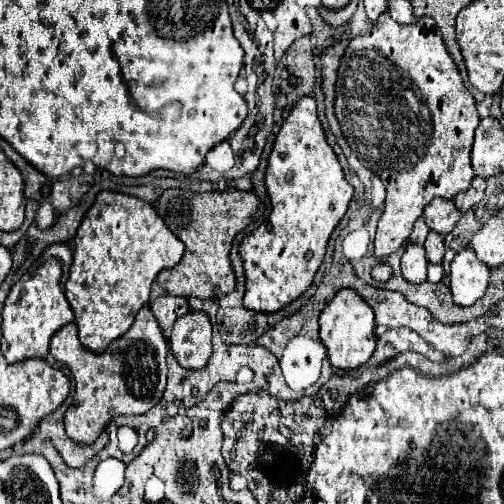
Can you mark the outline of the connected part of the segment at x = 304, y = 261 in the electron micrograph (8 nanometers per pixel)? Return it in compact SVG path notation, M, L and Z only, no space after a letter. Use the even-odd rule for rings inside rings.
M312 97L300 99L298 107L284 121L268 159L266 189L272 201L268 223L260 225L240 243L246 271L244 305L256 313L276 313L312 285L324 261L328 239L354 195L352 185L344 179L336 153L326 141ZM288 173L294 175L292 183L284 179Z

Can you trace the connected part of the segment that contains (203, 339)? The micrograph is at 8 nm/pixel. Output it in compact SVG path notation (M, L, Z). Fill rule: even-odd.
M188 311L178 317L170 333L170 349L186 369L206 367L212 353L212 325L204 311Z

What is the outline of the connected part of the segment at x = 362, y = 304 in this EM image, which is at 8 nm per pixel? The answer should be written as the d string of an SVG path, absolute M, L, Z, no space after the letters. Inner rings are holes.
M352 289L338 291L336 297L326 305L326 309L320 315L320 339L328 349L328 359L334 367L344 371L356 369L372 357L376 347L374 329L376 329L376 323L374 323L372 307Z

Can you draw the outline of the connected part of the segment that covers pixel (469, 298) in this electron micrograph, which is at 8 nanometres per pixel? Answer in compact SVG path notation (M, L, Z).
M464 247L454 257L450 271L450 289L454 303L462 307L476 303L488 287L488 277L490 269L482 261L478 261L472 247Z

